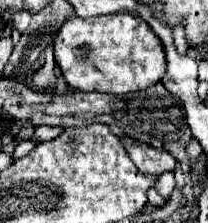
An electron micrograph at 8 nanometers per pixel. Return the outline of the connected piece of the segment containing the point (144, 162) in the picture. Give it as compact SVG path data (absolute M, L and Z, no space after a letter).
M128 136L122 140L122 144L128 148L128 154L130 154L134 166L142 174L160 176L162 172L174 172L174 168L176 168L176 158L168 150L150 148L148 144L140 144Z

